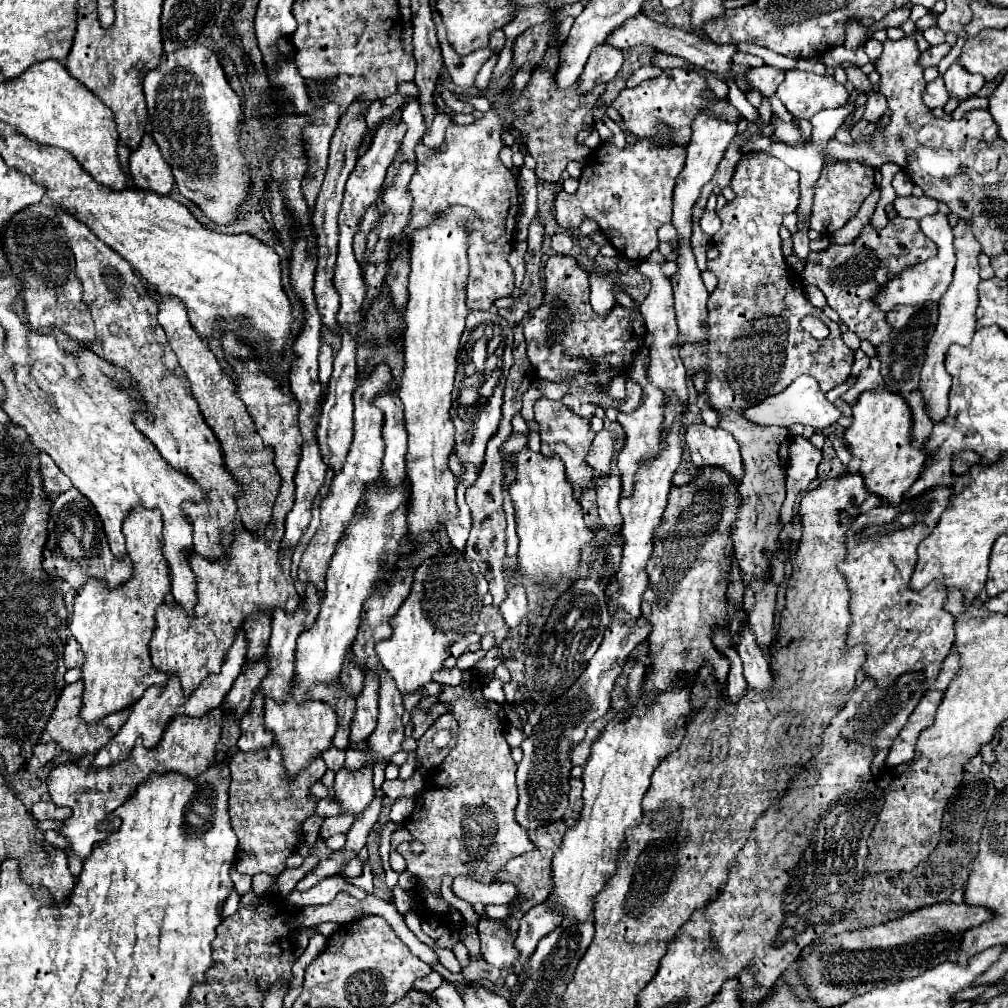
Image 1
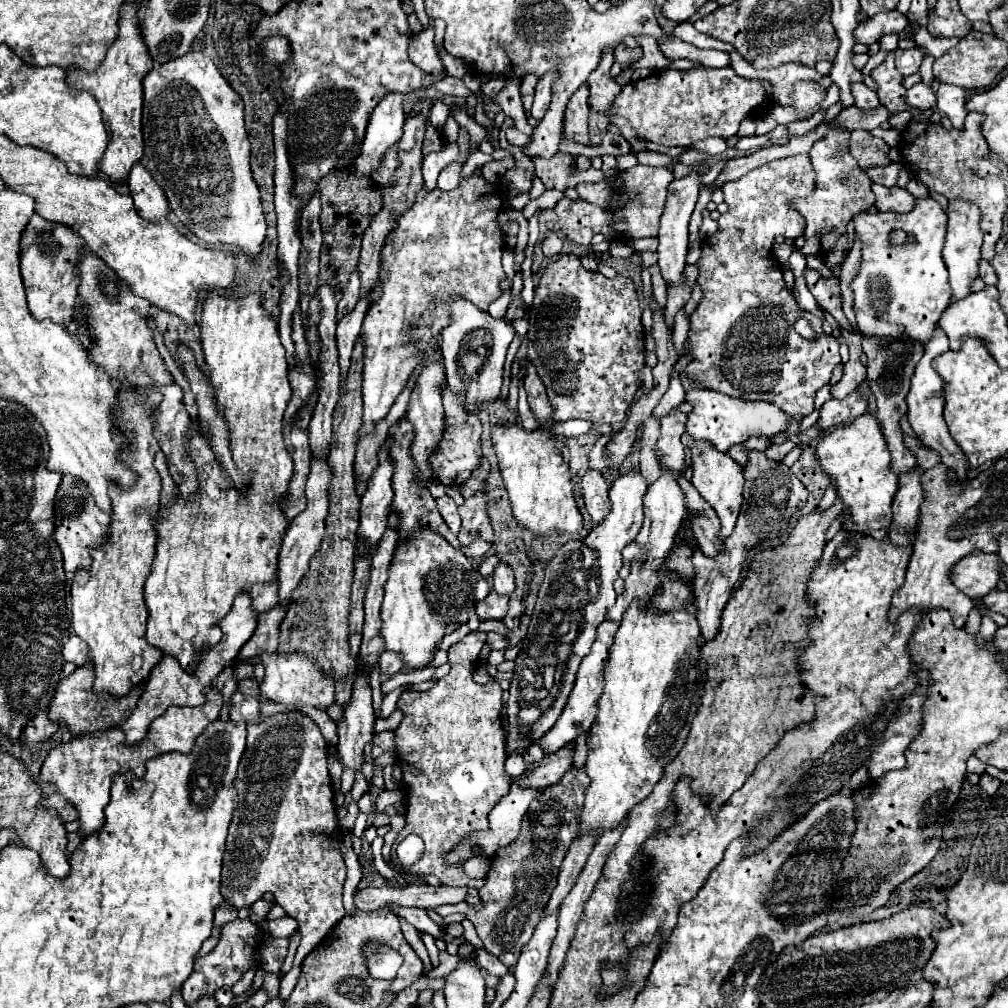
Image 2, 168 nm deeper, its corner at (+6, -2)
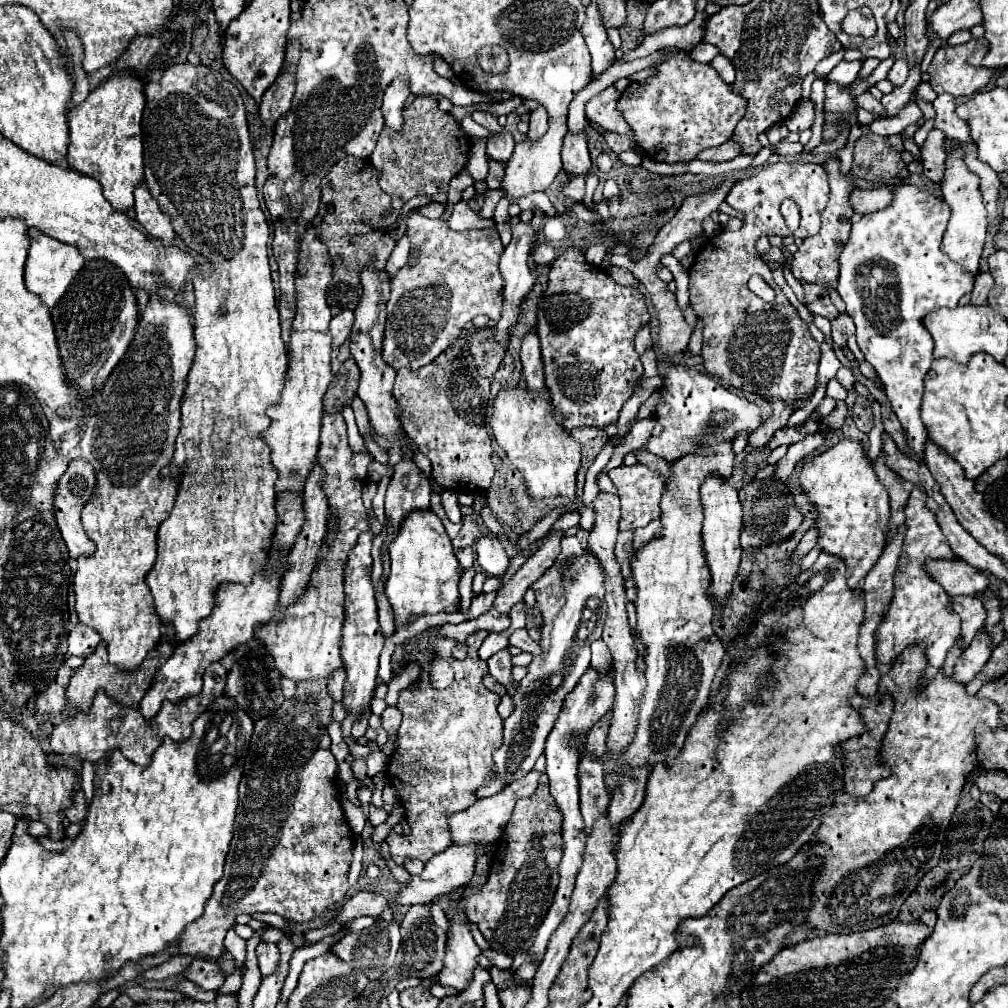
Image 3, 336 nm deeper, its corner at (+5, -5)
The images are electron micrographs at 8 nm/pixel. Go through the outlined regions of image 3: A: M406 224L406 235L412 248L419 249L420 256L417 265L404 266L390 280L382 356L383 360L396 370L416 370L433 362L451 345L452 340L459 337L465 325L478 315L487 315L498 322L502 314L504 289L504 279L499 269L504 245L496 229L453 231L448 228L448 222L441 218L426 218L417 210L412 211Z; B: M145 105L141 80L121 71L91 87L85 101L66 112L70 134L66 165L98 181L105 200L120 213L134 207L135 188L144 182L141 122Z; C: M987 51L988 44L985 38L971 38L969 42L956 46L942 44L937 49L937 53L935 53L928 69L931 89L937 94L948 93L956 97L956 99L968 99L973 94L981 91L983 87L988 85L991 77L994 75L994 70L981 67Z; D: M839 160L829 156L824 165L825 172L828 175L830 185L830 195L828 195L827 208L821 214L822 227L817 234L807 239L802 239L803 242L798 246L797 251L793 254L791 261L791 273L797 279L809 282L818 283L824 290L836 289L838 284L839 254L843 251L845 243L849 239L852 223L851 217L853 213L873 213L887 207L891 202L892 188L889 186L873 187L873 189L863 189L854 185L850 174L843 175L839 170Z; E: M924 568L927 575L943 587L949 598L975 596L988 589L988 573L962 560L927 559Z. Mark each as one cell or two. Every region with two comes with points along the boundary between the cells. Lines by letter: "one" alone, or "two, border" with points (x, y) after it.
A: one
B: one
C: one
D: two, border (854, 185), (850, 189), (849, 194), (850, 207), (854, 212)
E: one

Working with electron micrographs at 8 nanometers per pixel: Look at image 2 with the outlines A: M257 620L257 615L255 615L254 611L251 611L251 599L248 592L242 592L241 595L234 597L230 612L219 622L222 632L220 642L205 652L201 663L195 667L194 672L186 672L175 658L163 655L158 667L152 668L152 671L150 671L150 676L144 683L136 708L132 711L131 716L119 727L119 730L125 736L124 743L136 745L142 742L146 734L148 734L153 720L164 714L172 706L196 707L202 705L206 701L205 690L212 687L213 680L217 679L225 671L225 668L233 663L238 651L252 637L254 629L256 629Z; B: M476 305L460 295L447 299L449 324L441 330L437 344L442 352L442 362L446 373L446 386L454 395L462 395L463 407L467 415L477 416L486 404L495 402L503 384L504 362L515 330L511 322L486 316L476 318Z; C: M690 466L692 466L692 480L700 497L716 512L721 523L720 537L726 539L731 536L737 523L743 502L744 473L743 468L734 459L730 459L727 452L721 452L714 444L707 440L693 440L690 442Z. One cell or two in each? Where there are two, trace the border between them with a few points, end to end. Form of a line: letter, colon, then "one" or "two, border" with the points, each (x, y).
A: one
B: one
C: one

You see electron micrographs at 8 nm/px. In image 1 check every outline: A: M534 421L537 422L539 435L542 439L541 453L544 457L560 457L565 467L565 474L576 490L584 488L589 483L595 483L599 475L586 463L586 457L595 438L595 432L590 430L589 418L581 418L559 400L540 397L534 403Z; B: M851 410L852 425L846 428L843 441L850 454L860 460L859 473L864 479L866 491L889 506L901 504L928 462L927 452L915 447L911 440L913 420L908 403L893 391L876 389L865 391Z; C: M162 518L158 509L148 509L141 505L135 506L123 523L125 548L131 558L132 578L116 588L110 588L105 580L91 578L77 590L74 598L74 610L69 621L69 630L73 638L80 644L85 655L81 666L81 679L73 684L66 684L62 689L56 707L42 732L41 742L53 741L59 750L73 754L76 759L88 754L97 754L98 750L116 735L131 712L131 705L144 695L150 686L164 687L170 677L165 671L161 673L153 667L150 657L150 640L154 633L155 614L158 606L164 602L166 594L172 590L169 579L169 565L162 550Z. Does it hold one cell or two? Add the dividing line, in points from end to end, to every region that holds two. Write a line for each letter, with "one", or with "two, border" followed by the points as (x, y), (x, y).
A: one
B: one
C: two, border (81, 679), (83, 690), (79, 714), (86, 721), (96, 721), (109, 713), (130, 707)

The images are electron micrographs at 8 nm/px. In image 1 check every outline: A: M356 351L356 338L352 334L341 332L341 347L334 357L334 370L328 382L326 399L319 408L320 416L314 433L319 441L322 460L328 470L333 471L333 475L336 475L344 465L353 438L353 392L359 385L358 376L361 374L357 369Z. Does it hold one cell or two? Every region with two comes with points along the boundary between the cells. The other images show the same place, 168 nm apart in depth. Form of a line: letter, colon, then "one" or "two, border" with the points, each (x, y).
A: one

